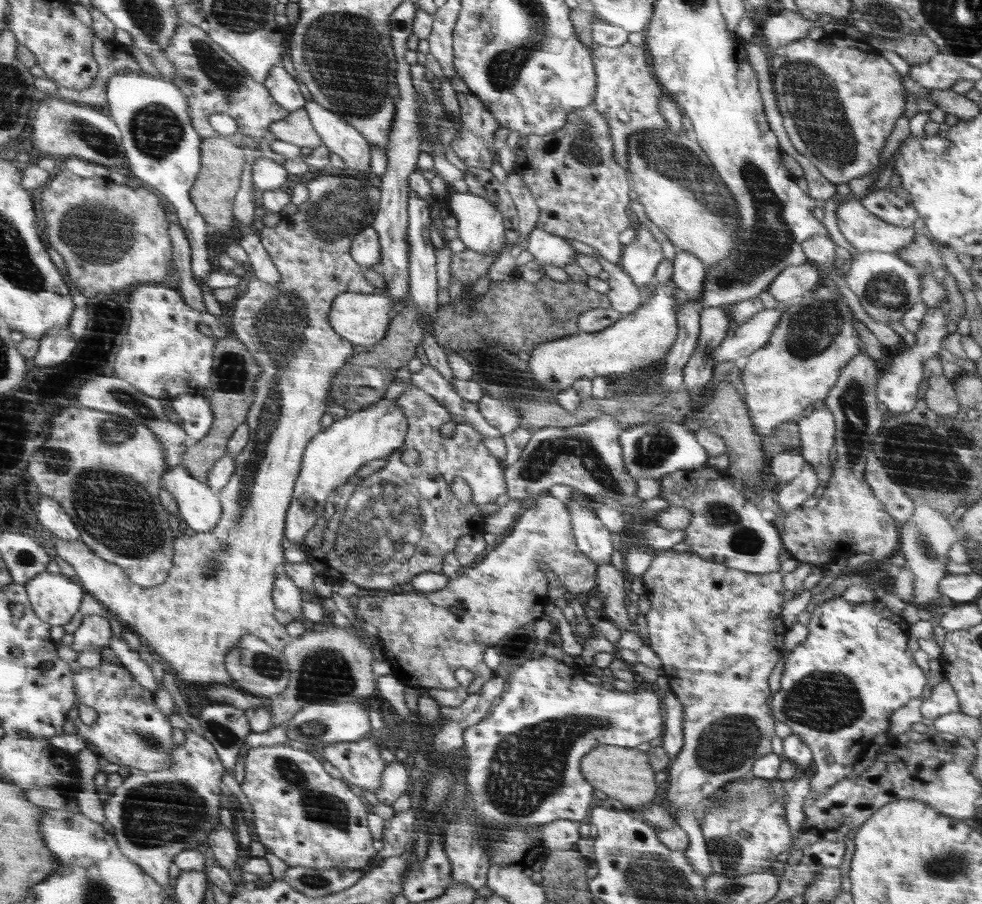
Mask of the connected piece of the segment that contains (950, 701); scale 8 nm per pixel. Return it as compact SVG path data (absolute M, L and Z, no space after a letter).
M943 676L939 683L930 687L929 693L921 703L920 714L927 719L936 719L958 712L961 712L958 697L949 680Z

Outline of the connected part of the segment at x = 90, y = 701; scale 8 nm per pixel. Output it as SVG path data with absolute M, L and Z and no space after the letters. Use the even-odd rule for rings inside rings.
M109 659L103 660L97 669L77 667L75 687L80 702L94 707L100 714L96 726L86 726L79 720L79 735L88 746L96 745L104 759L117 765L126 765L130 770L156 772L170 767L170 754L175 750L173 728L159 709L154 695L136 682L131 670Z

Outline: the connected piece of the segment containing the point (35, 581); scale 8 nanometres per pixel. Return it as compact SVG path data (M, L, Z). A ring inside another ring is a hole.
M47 571L33 578L25 587L33 602L35 611L40 615L40 618L51 622L52 626L70 624L70 620L80 612L84 596L87 594L84 585L77 578L67 578L62 573L52 574L52 572Z

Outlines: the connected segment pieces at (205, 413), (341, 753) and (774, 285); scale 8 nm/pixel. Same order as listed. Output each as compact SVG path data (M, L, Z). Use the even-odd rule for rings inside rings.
M181 394L170 400L170 413L187 433L187 446L204 438L213 423L213 412L203 395Z
M370 740L317 746L315 752L340 770L345 782L356 785L362 792L377 794L383 785L382 774L386 767L380 758L380 746Z
M813 262L788 267L770 283L768 293L779 303L793 302L800 299L804 293L818 287L818 282L821 280L819 274L819 269Z

